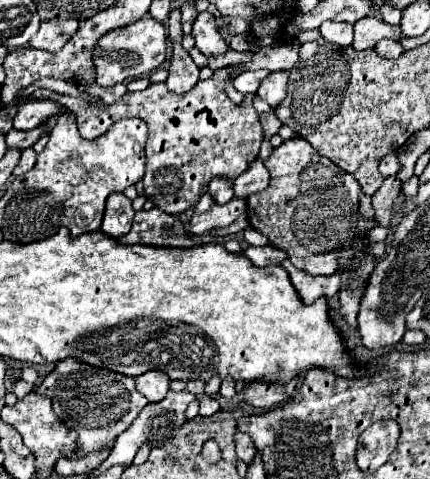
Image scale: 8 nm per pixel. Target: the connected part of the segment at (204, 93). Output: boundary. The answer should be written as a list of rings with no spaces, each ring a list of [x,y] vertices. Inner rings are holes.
[[[219,68],[213,72],[209,80],[199,80],[199,84],[185,92],[173,94],[167,90],[165,82],[149,84],[143,92],[127,92],[113,104],[91,106],[85,98],[61,96],[51,90],[35,90],[35,98],[53,98],[67,110],[71,110],[77,118],[77,128],[83,138],[97,138],[105,130],[121,118],[141,118],[149,126],[149,138],[145,146],[147,164],[145,164],[145,196],[163,212],[179,214],[191,208],[199,196],[203,186],[211,182],[211,178],[223,176],[227,180],[235,180],[243,172],[249,170],[251,162],[259,154],[259,146],[263,142],[263,128],[259,122],[259,114],[253,108],[253,94],[247,94],[241,104],[231,102],[225,92],[225,84],[229,78],[245,72],[243,68]]]

